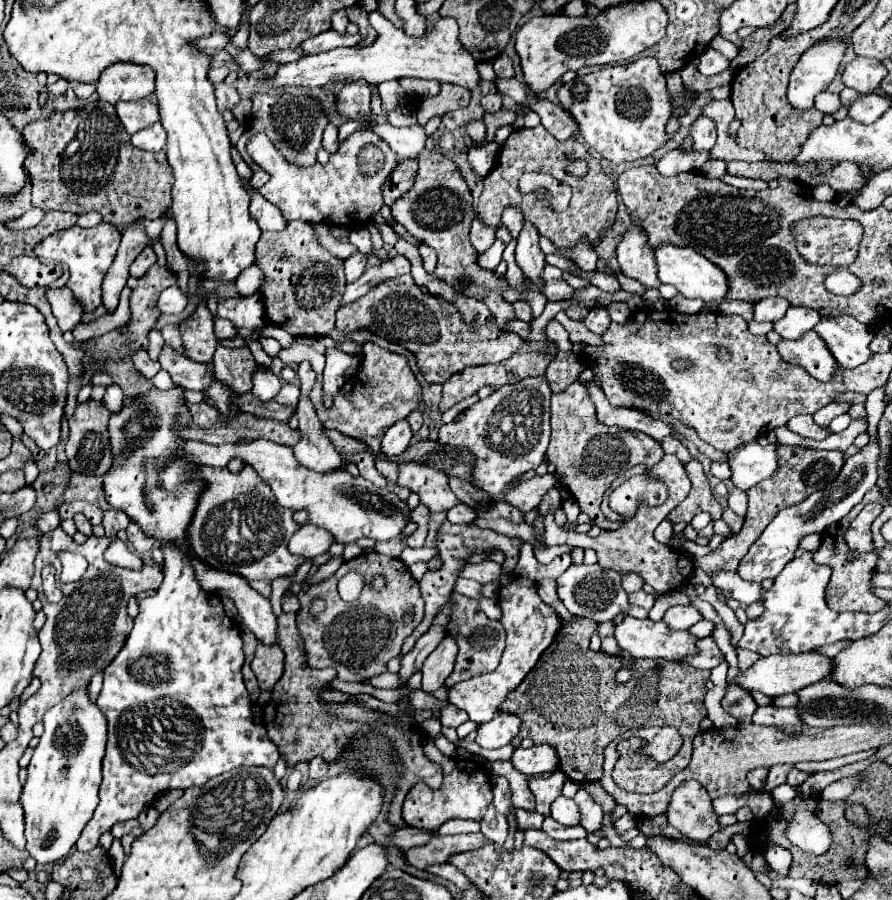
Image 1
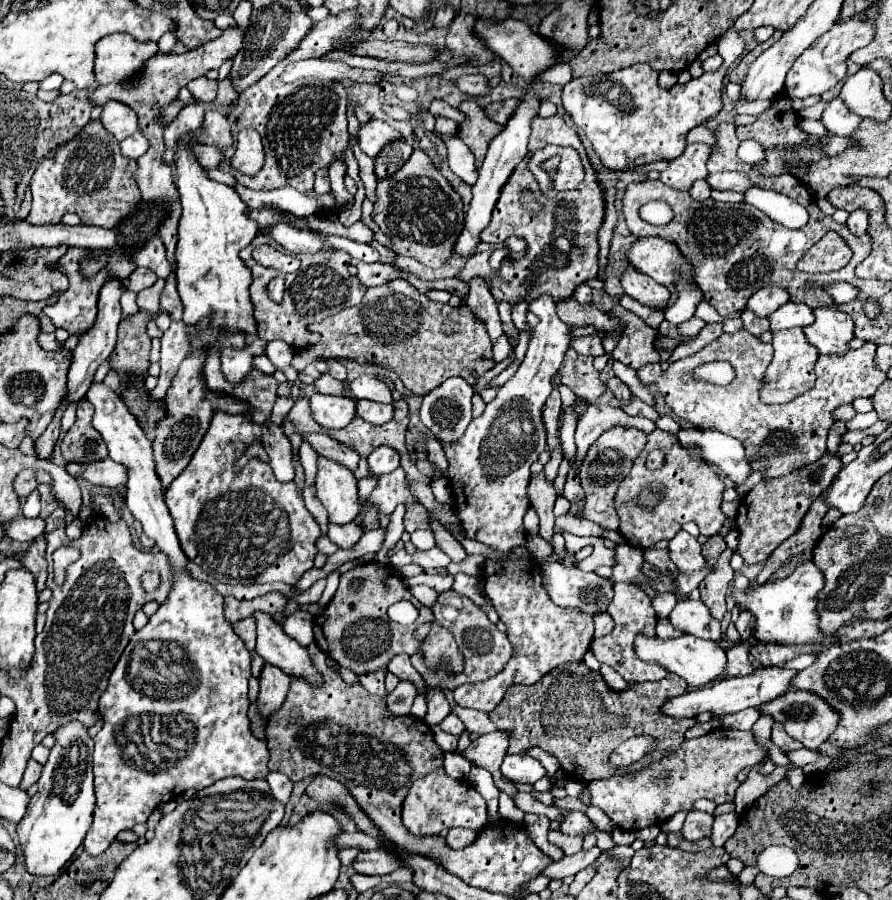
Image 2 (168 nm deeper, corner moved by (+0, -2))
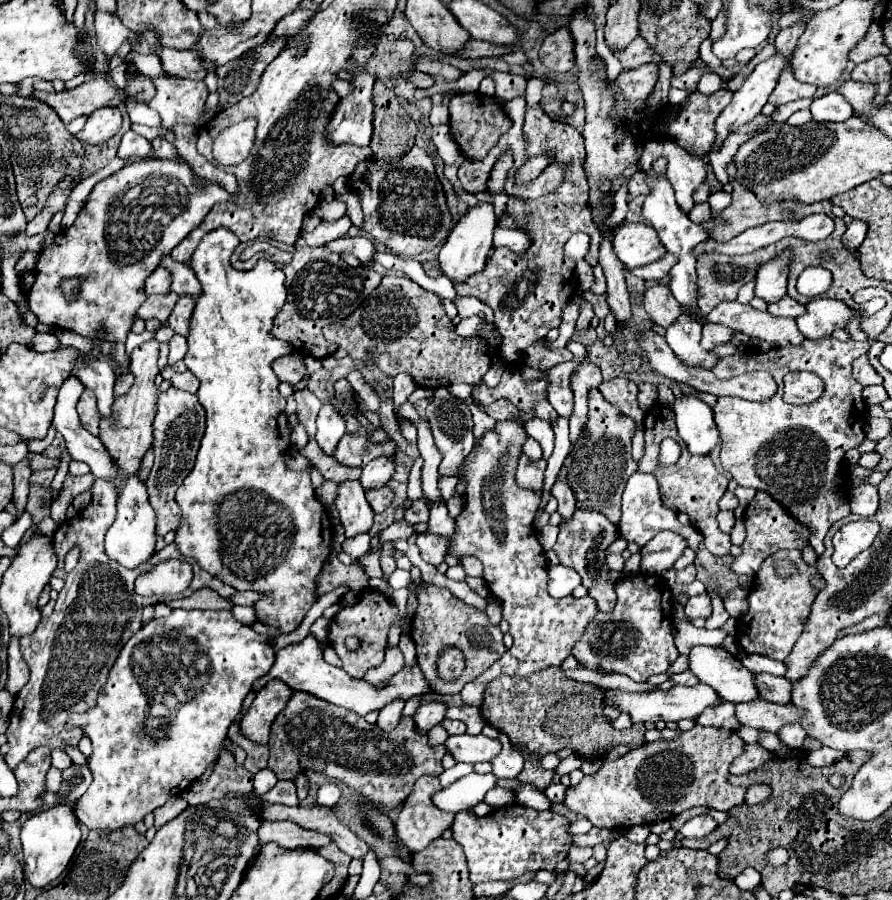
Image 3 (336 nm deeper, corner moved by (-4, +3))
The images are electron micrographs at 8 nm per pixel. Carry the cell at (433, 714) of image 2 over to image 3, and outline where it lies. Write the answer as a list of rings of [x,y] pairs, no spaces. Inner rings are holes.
[[[426,701],[426,703],[422,703],[422,705],[416,709],[416,713],[412,715],[414,725],[416,725],[416,731],[418,731],[418,733],[426,733],[426,731],[430,731],[434,725],[442,723],[446,709],[448,709],[448,707],[446,707],[442,701]]]

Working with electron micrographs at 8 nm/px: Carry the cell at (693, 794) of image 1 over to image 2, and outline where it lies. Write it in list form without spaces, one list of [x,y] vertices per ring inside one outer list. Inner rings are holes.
[[[690,810],[684,820],[684,828],[682,828],[684,838],[690,842],[696,842],[704,836],[710,836],[712,834],[712,820],[714,820],[712,814],[706,814],[700,810]]]

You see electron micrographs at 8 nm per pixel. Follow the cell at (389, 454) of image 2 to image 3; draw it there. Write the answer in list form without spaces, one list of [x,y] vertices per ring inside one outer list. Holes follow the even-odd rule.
[[[378,457],[376,461],[370,461],[360,475],[360,485],[368,491],[368,489],[378,489],[382,485],[388,483],[388,479],[394,475],[394,467],[396,463],[390,461],[388,457]]]

